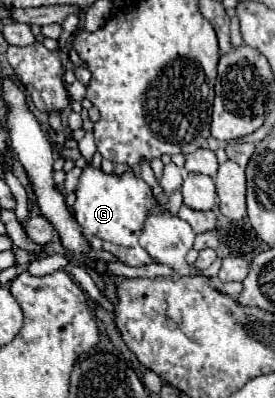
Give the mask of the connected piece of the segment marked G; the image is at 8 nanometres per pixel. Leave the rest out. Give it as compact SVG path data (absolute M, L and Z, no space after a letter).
M87 164L83 168L79 186L75 190L77 200L73 206L73 216L75 216L77 224L81 226L81 232L93 250L107 250L121 264L127 264L127 266L157 264L157 260L149 258L149 252L139 246L141 220L145 220L145 218L133 216L133 214L137 214L137 212L133 212L133 208L129 210L129 174L131 172L105 174L101 168L93 168L91 164Z

